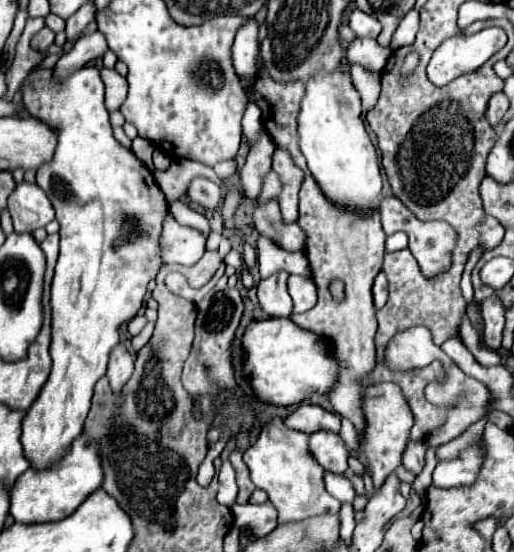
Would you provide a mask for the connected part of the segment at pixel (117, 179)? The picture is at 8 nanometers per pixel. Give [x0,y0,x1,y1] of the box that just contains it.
[20,63,168,469]

